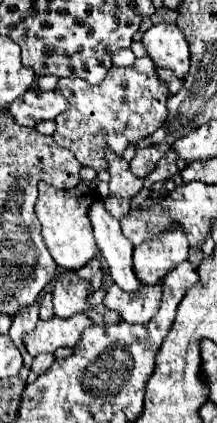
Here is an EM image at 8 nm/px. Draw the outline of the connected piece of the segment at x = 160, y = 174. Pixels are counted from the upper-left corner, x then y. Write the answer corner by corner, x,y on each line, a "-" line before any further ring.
170,149
168,155
164,155
164,159
160,159
160,163
156,165
156,171
152,171
152,175
148,175
144,179
144,187
150,187
152,183
156,181
166,181
168,177
174,177
178,173
178,167
176,167
176,153

